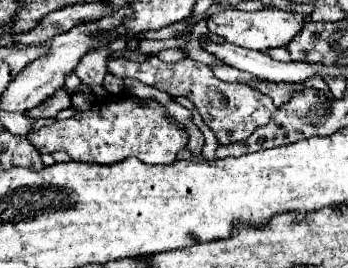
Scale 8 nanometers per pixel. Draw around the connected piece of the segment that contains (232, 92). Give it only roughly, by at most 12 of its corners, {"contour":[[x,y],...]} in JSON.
{"contour":[[110,59],[108,71],[188,97],[222,145],[246,141],[278,109],[194,59]]}

